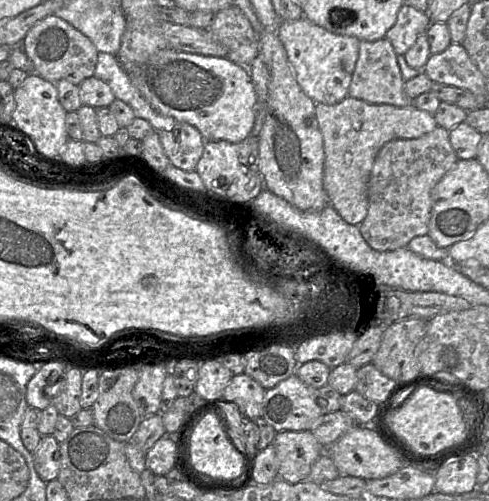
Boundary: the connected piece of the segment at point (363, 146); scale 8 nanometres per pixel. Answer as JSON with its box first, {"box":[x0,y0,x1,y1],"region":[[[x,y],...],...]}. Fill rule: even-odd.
{"box":[315,96,438,226],"region":[[[347,96],[335,105],[315,104],[315,114],[323,137],[323,187],[329,204],[349,224],[359,226],[368,212],[368,181],[380,149],[395,139],[415,139],[438,125],[434,114],[415,106],[372,104]]]}

